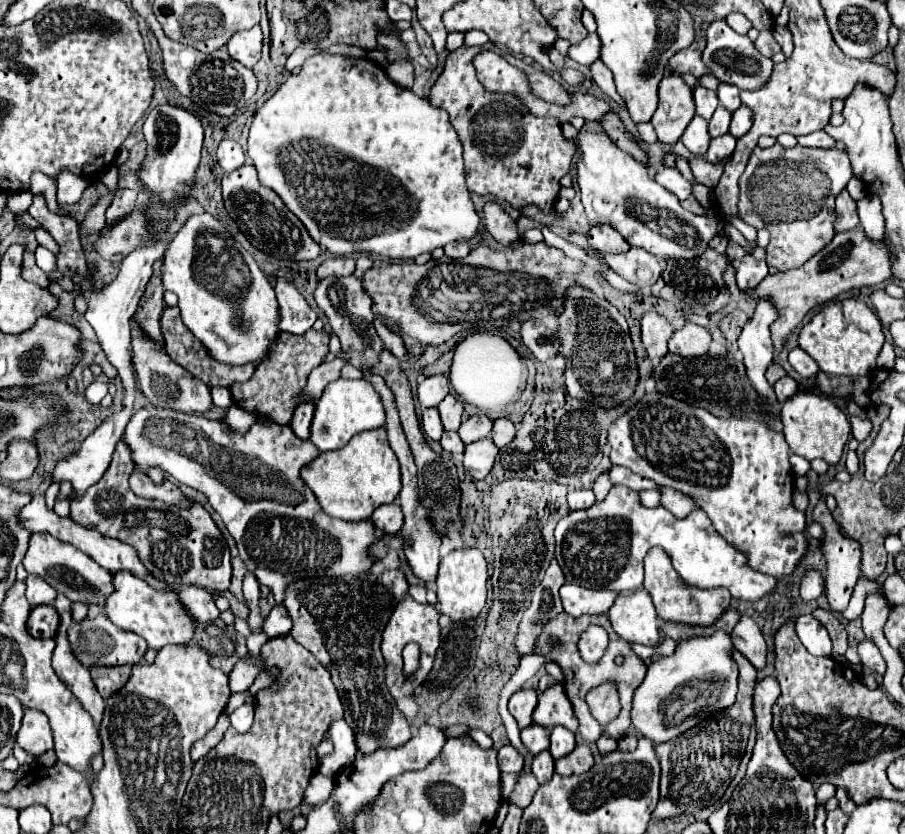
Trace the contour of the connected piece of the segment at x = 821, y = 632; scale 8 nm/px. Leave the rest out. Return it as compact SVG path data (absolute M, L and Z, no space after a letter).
M812 613L798 617L796 635L812 655L822 655L822 657L830 655L832 643L830 643L828 631L824 629L824 625Z

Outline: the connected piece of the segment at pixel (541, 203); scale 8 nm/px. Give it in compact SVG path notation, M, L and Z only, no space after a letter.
M494 45L482 47L460 47L448 53L444 71L436 79L430 89L428 101L436 107L444 107L450 115L450 123L456 129L460 143L464 147L464 165L466 165L466 185L470 193L496 197L500 201L510 203L514 209L522 209L526 205L536 205L542 213L550 213L554 209L554 199L560 193L560 179L570 173L574 165L576 145L562 135L558 119L542 119L534 117L528 107L512 93L488 93L476 79L476 71L472 65L472 57L478 51L496 49Z

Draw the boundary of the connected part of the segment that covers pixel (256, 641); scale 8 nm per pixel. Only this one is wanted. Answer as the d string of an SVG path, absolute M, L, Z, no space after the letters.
M260 631L260 633L251 634L246 639L246 645L252 655L259 655L261 653L261 647L268 641L269 637L266 635L266 631Z

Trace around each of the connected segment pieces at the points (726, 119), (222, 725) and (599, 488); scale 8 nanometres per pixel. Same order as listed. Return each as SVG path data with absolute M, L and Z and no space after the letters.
M720 105L716 111L714 111L714 115L712 115L712 119L710 119L710 123L708 123L708 131L710 131L710 137L720 137L720 135L724 135L724 133L728 133L728 125L730 125L730 113Z
M222 713L222 715L218 717L218 723L214 725L214 729L212 729L204 739L200 739L200 741L196 741L196 743L192 745L192 751L190 751L192 761L198 761L200 757L204 757L204 755L220 741L220 737L224 735L224 731L226 731L228 727L230 727L230 719L228 719L226 713Z
M604 473L604 475L600 475L596 481L594 481L594 495L596 495L596 499L600 501L600 499L604 499L606 495L608 495L608 491L610 491L610 487L612 487L612 483L610 483L610 479L608 479L608 473Z

